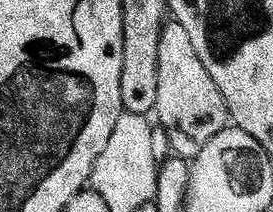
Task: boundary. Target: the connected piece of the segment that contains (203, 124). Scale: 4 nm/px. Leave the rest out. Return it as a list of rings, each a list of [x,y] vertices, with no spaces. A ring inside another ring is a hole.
[[[174,19],[165,20],[158,39],[158,99],[154,117],[168,132],[166,140],[171,152],[185,159],[196,157],[205,143],[230,121],[222,91],[218,91],[218,83],[210,79],[210,71],[206,71],[202,59],[198,59],[198,51],[194,51],[190,35],[182,23]]]

